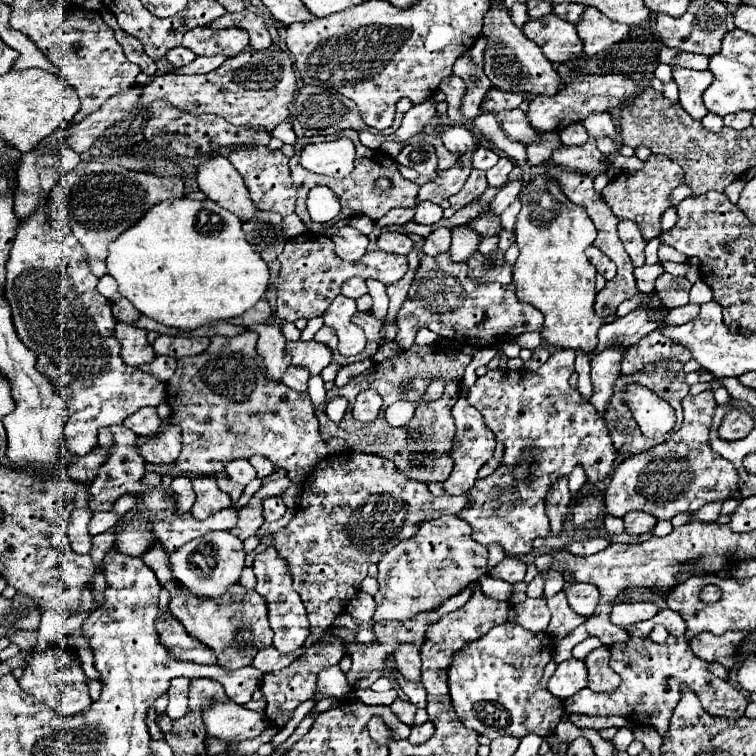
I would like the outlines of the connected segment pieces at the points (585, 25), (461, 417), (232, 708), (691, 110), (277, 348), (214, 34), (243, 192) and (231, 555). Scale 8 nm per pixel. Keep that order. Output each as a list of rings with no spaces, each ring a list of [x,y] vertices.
[[[588,6],[586,12],[582,14],[582,20],[578,20],[576,30],[584,44],[584,54],[592,56],[618,44],[624,36],[628,36],[630,26],[614,22],[596,8]]]
[[[460,398],[456,402],[456,406],[452,408],[452,416],[456,420],[456,436],[460,440],[460,446],[454,448],[452,446],[452,456],[454,456],[454,470],[452,474],[448,476],[448,480],[442,484],[444,486],[444,492],[448,496],[460,496],[464,492],[468,492],[474,482],[476,482],[476,472],[482,468],[482,464],[492,456],[492,450],[496,446],[496,440],[494,440],[494,434],[486,428],[484,424],[484,418],[480,416],[480,412],[474,410],[474,406],[470,406],[466,402],[466,398]]]
[[[232,700],[210,702],[204,708],[204,722],[208,736],[220,738],[224,742],[242,742],[256,738],[270,726],[270,720],[266,720],[264,714],[246,710]]]
[[[676,66],[672,70],[672,76],[678,84],[678,96],[682,108],[694,120],[702,120],[708,114],[706,106],[702,104],[702,92],[710,86],[710,80],[714,80],[714,76],[710,76],[710,70],[698,72],[698,70],[686,70]]]
[[[270,322],[270,324],[254,324],[254,332],[258,332],[258,354],[264,358],[264,364],[268,368],[268,374],[274,380],[280,380],[282,372],[290,364],[290,356],[286,354],[286,338],[282,336],[282,324]]]
[[[194,28],[184,34],[182,46],[190,48],[198,56],[216,56],[216,54],[240,54],[248,46],[248,36],[240,28],[212,30],[212,28]]]
[[[212,156],[208,160],[202,160],[196,166],[196,180],[200,190],[210,200],[240,216],[242,220],[248,220],[256,214],[242,176],[224,156]]]
[[[208,532],[204,538],[190,540],[182,548],[170,554],[170,570],[174,578],[188,588],[194,596],[206,596],[206,598],[218,598],[228,592],[232,584],[240,580],[240,574],[244,570],[244,550],[242,540],[232,536],[230,532]]]

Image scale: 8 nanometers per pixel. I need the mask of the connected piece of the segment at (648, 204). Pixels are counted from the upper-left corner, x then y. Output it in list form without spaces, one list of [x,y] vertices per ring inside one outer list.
[[[650,154],[650,158],[644,162],[644,168],[622,170],[620,176],[614,176],[614,180],[610,180],[602,190],[602,198],[620,220],[624,218],[634,220],[640,226],[644,238],[652,240],[660,236],[660,218],[672,206],[670,192],[684,182],[682,176],[684,172],[676,162],[672,162],[662,154]]]

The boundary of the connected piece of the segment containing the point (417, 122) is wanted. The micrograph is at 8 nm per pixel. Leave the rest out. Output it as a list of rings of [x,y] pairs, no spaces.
[[[428,100],[428,102],[420,104],[420,106],[412,106],[412,108],[404,114],[402,126],[400,126],[394,134],[384,136],[384,142],[386,142],[386,140],[398,140],[398,142],[408,140],[410,136],[418,134],[434,116],[436,116],[436,102],[434,102],[434,100]]]

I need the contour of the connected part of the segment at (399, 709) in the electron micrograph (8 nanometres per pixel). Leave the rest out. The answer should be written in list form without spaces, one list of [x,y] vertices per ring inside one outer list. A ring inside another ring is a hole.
[[[398,698],[398,700],[390,706],[390,710],[398,716],[398,720],[400,720],[400,722],[404,722],[404,724],[408,724],[408,726],[412,726],[412,724],[414,724],[414,712],[416,712],[414,704],[404,702],[404,700],[400,700],[400,698]]]

